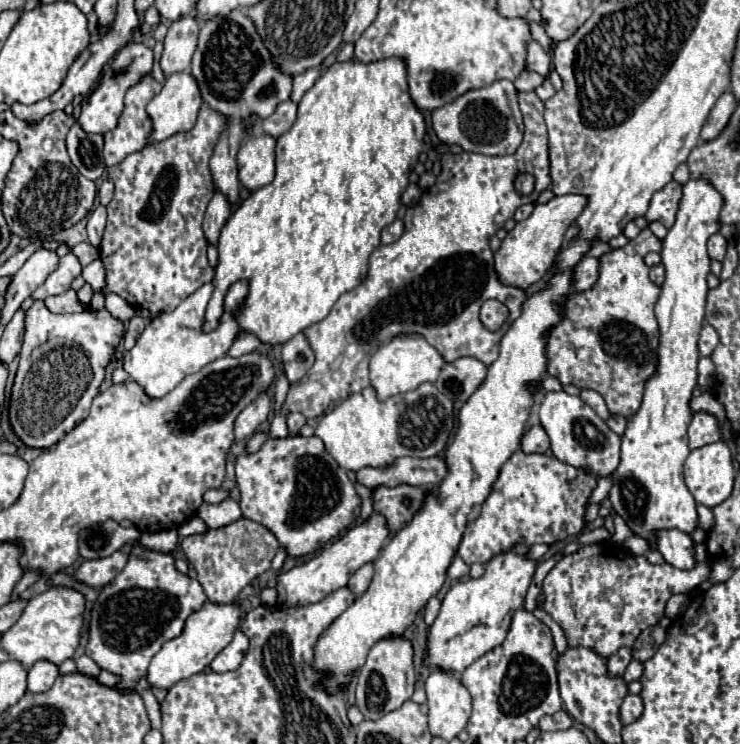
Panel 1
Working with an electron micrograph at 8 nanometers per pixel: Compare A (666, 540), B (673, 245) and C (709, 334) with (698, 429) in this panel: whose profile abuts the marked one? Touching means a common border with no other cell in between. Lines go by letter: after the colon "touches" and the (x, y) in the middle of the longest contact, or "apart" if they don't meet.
A: apart
B: touches (687, 433)
C: apart

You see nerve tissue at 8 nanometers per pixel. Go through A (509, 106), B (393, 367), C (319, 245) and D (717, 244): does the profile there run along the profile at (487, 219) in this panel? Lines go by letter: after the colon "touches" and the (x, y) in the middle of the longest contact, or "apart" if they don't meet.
A: touches (518, 145)
B: touches (378, 348)
C: touches (346, 291)
D: apart

